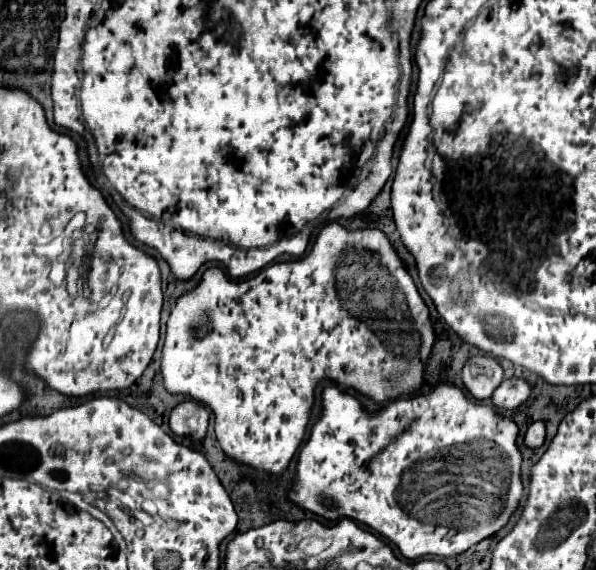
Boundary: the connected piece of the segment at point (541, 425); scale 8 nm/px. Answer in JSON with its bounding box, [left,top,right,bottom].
[525,420,545,448]

